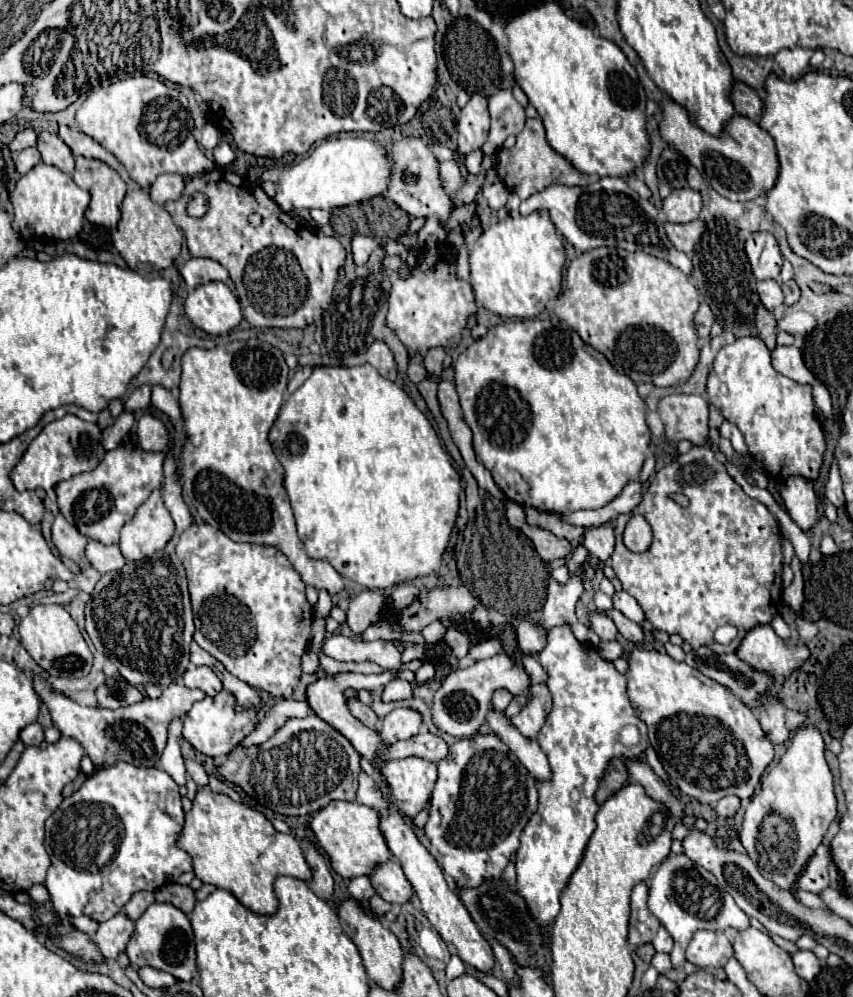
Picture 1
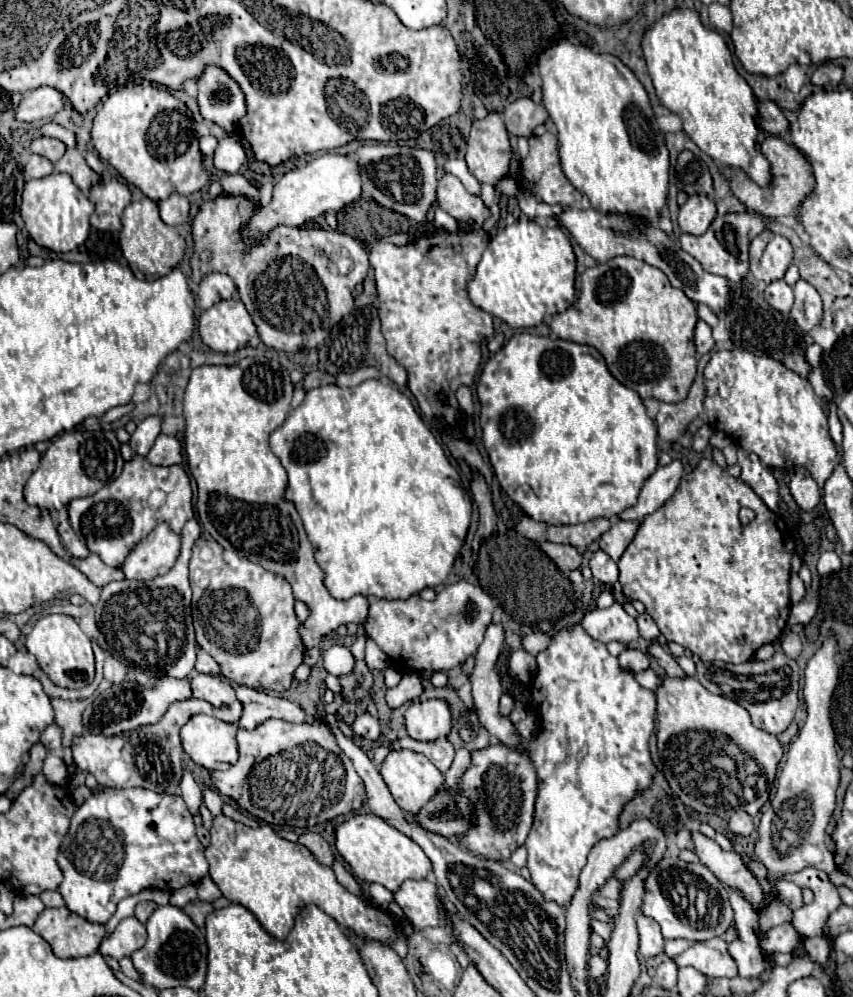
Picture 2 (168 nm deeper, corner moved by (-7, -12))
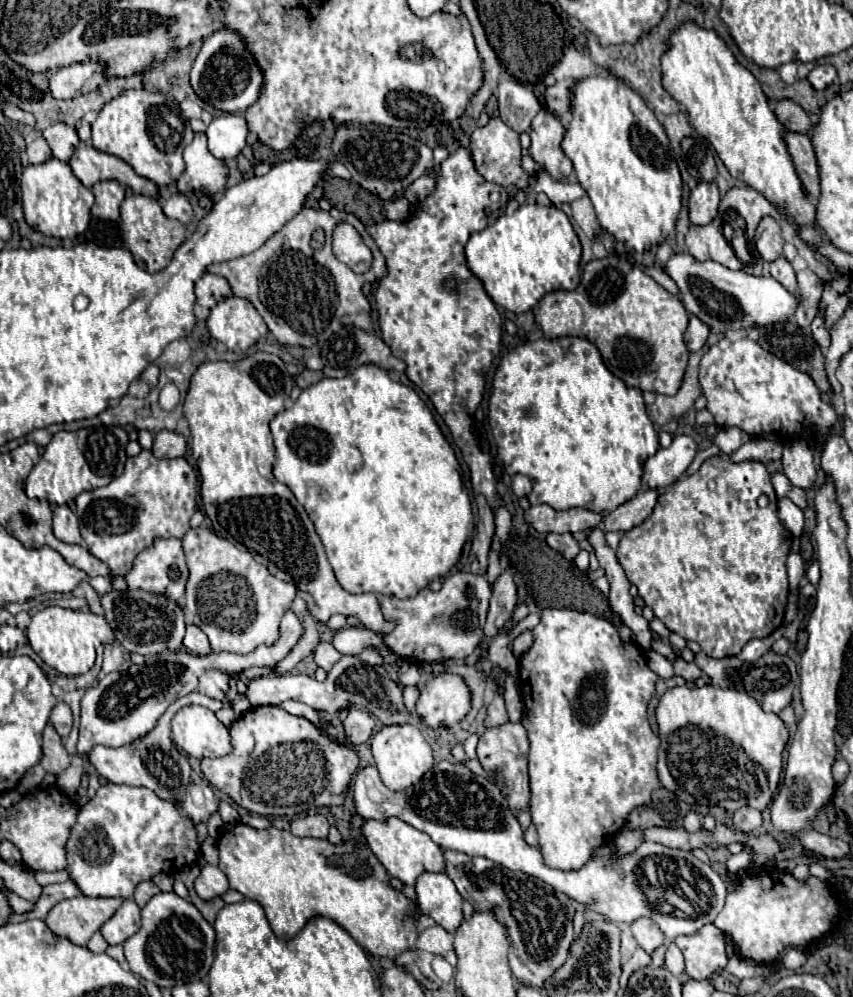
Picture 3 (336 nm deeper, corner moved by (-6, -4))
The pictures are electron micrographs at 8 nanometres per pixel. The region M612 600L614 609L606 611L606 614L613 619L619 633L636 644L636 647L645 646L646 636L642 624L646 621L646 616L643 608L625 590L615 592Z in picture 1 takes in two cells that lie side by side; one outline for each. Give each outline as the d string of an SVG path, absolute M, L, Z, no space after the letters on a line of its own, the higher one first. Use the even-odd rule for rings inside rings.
M621 590L619 592L615 592L612 596L613 607L616 610L619 610L623 616L626 616L628 620L635 622L639 625L642 625L644 621L646 621L645 613L643 613L643 608L639 606L637 600L625 592L625 590Z
M612 609L611 611L606 611L606 614L615 622L619 633L627 640L636 644L636 647L645 646L646 636L642 625L639 625L631 620L628 620L626 616L623 616L619 610Z

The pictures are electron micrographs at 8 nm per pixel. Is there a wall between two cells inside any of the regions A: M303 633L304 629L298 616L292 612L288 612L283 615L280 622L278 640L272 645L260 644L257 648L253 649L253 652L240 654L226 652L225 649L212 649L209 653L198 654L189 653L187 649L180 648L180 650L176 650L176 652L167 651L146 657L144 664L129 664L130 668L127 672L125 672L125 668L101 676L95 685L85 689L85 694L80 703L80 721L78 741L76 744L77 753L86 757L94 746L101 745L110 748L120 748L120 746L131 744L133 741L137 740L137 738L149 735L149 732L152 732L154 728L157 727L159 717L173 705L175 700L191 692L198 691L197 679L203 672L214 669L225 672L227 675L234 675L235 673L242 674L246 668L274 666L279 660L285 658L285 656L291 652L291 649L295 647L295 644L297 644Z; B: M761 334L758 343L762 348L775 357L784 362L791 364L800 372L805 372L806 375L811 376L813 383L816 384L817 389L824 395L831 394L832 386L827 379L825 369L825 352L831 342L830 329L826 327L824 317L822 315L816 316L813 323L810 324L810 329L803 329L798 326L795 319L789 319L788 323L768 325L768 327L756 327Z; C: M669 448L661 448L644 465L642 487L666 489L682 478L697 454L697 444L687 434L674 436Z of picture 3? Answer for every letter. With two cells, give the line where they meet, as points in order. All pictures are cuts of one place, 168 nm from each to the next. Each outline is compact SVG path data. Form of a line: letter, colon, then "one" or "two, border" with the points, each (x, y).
A: one
B: two, border (809, 329), (812, 338), (824, 352)
C: one

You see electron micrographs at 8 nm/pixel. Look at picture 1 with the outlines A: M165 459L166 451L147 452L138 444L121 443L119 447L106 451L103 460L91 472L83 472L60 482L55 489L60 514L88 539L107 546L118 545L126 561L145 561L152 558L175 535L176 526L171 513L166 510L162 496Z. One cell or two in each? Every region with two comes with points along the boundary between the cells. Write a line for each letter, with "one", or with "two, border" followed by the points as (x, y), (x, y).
A: two, border (161, 491), (158, 488), (155, 489), (136, 508), (134, 515), (121, 528), (118, 544)

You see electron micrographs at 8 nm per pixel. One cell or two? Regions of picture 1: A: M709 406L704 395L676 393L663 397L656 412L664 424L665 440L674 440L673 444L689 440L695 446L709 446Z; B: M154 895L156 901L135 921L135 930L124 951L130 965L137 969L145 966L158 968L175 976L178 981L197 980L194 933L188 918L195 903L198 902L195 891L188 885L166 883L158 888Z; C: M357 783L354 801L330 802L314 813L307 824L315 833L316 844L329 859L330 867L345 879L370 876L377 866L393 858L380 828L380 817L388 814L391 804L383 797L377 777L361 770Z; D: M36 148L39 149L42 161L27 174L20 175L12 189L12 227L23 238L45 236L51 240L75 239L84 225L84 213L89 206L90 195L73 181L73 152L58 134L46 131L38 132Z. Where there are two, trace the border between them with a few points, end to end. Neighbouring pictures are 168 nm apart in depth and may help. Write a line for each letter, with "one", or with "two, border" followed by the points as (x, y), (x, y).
A: one
B: two, border (156, 901), (170, 902), (187, 915)
C: two, border (355, 799), (358, 803), (372, 807), (381, 815)
D: two, border (42, 160), (44, 163), (55, 165), (71, 175)

